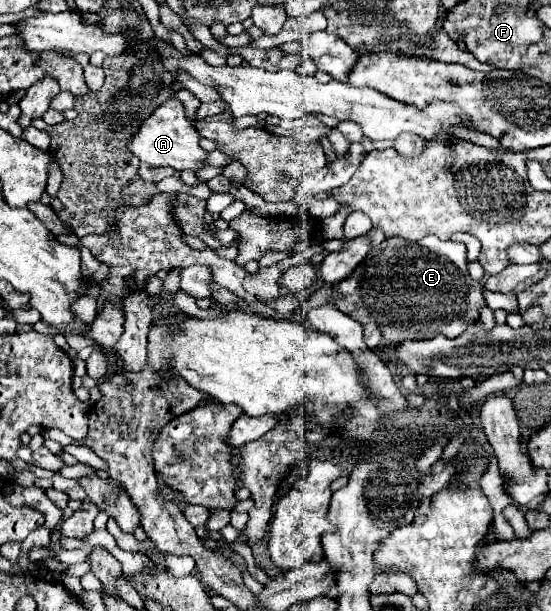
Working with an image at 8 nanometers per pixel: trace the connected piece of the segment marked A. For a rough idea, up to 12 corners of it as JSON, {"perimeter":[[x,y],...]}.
{"perimeter":[[171,97],[131,137],[141,161],[197,171],[207,151]]}

